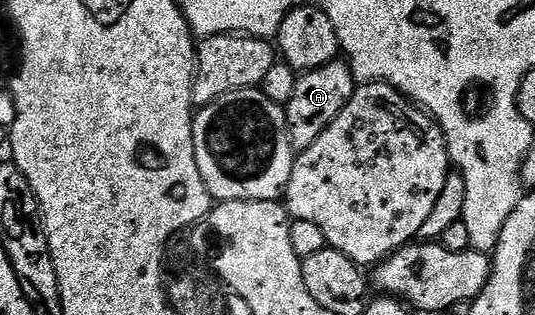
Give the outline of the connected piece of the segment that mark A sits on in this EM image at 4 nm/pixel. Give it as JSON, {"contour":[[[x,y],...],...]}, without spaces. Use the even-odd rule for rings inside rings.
{"contour":[[[342,58],[299,75],[296,90],[292,90],[292,98],[284,106],[288,118],[288,134],[295,153],[308,150],[308,146],[312,146],[312,142],[316,142],[316,138],[320,138],[320,134],[332,126],[336,114],[348,106],[348,98],[352,98],[355,87],[356,81],[350,65]]]}

